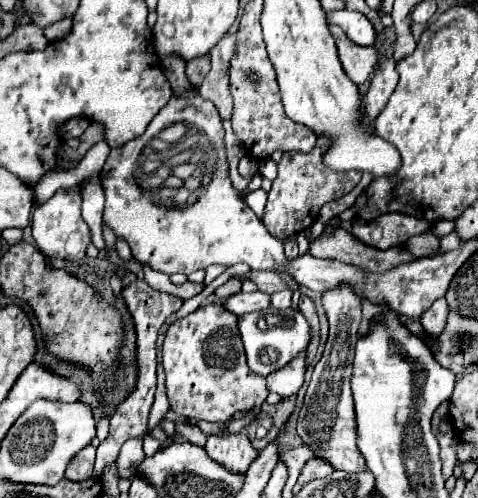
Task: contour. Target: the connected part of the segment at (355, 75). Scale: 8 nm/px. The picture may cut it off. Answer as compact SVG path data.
M330 25L330 33L332 33L332 37L336 39L338 57L340 57L340 63L342 63L342 67L344 67L346 75L348 75L356 85L364 83L364 81L372 75L372 71L374 71L374 67L376 67L376 63L378 63L378 53L376 53L376 49L374 49L374 47L360 47L360 45L356 45L356 43L352 43L352 41L344 35L344 31L340 31L340 27L332 27L332 25Z

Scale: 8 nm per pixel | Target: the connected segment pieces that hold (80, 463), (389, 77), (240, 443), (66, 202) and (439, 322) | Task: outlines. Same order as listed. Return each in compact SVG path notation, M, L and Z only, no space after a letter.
M86 445L80 453L76 453L72 457L64 477L72 479L72 481L90 479L92 473L94 473L94 459L96 459L96 447L94 445Z
M380 59L372 79L370 79L370 87L366 93L366 103L368 103L368 115L370 121L376 119L376 115L384 109L384 103L388 101L388 97L392 95L396 83L398 83L398 73L394 69L394 59Z
M236 433L236 435L210 435L208 443L204 445L204 451L208 457L216 463L220 463L226 471L232 473L244 473L248 471L252 459L256 459L258 451L250 445L248 437Z
M72 189L72 191L58 191L50 201L34 209L32 237L38 249L46 257L60 257L60 259L72 259L72 261L78 261L84 257L84 251L90 245L90 229L80 215L80 205L82 205L80 189Z
M442 297L442 299L436 299L436 303L428 307L428 311L424 311L424 317L420 317L420 323L430 335L440 335L444 331L446 317L448 317L448 303Z

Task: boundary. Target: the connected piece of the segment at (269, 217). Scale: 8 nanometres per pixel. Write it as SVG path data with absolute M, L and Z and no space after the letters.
M320 135L312 151L308 153L290 151L282 155L282 161L278 163L278 177L274 179L272 191L268 193L268 203L264 213L264 225L274 237L284 239L286 235L310 229L310 225L318 219L318 211L324 203L332 199L340 199L360 183L360 177L362 177L360 171L336 173L324 167L322 157L324 157L324 151L328 151L328 147L330 143L324 139L324 135Z

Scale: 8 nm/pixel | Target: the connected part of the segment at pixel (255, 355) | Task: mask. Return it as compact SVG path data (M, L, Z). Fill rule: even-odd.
M284 309L284 311L274 311L272 313L278 313L284 317L284 323L282 325L276 325L272 329L266 329L262 331L258 327L258 319L260 319L260 313L254 311L254 313L246 313L246 315L240 315L238 317L238 329L240 329L240 337L242 337L242 343L244 343L244 349L246 349L246 357L248 357L248 367L266 377L270 375L272 371L284 367L286 363L292 361L292 357L296 357L300 351L304 351L304 347L308 347L308 339L310 339L310 325L308 321L304 319L304 315L296 309Z

